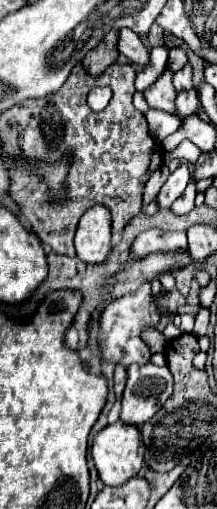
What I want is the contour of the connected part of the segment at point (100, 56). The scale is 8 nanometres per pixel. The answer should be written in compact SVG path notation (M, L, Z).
M110 30L104 36L104 40L84 56L82 64L88 74L100 76L108 68L108 64L114 64L120 58L120 52L116 48L116 40L118 40L118 30Z

